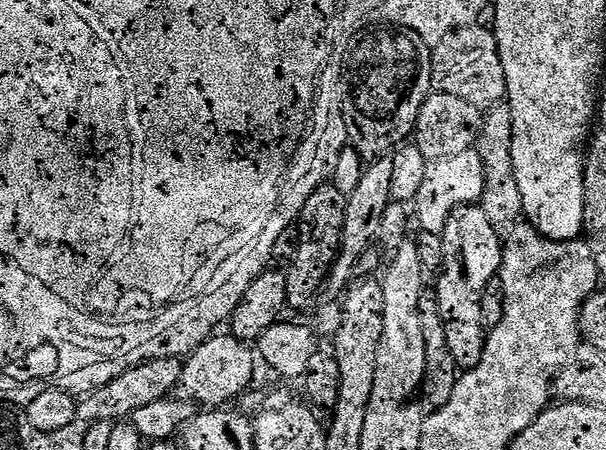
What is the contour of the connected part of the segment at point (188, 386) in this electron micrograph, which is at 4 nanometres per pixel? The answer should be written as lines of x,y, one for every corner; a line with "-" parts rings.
216,333
186,356
178,390
182,398
207,409
219,409
235,399
255,379
257,355
248,344
230,333

